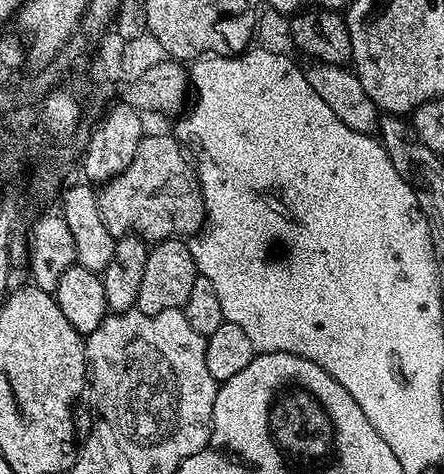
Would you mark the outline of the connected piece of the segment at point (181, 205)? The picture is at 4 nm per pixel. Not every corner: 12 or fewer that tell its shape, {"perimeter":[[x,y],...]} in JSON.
{"perimeter":[[174,134],[97,191],[111,235],[191,237],[207,210]]}

